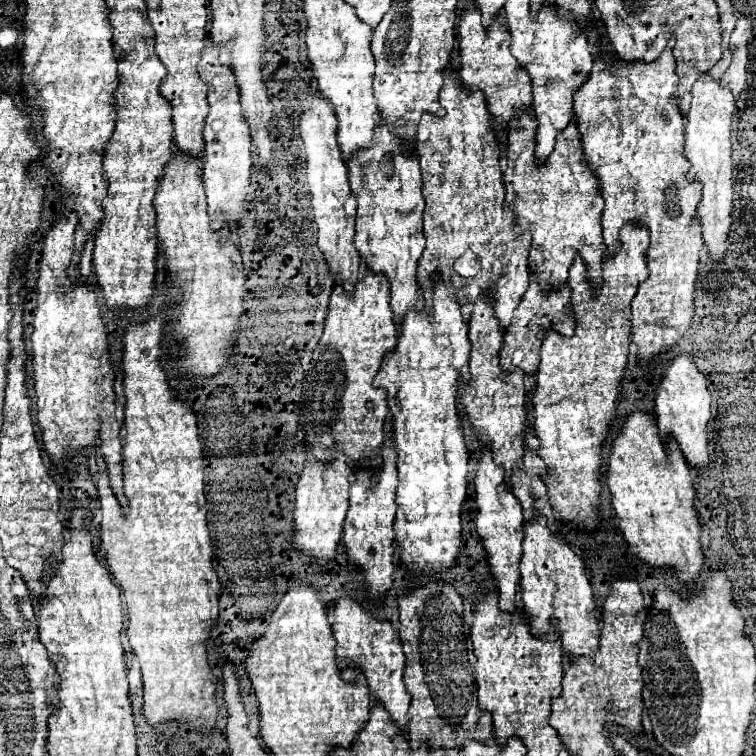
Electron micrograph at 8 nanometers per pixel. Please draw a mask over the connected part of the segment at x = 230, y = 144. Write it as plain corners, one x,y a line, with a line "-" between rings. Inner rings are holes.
210,42
202,50
198,64
200,78
208,86
208,104
210,112
204,126
204,186
208,198
208,212
212,214
212,228
224,224
238,224
244,212
244,200
248,194
248,178
252,168
252,140
248,132
248,122
244,120
240,108
240,88
232,76
232,68
220,64
218,60
220,44

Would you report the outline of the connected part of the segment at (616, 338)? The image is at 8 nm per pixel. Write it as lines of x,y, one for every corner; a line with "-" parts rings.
628,222
620,234
622,246
602,262
602,286
592,286
582,256
574,258
568,276
572,288
568,316
574,318
576,332
572,338
566,338
554,328
548,328
540,348
542,362
536,372
536,392
532,398
534,436
540,442
538,454
548,468
544,482
556,518
576,526
586,526
586,530
594,530
598,524
600,446
612,418
616,416
616,398
628,362
632,300
638,292
638,284
648,276
648,228

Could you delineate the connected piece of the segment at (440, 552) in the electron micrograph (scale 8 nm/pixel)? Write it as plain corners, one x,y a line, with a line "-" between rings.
432,276
432,312
426,308
414,308
404,314
400,322
400,334
396,348
384,356
380,372
376,374
376,386
386,388
388,408
396,430
396,452
398,452
398,490
396,490
396,542
400,548
400,560
420,574
422,570
450,568
460,554
460,510
466,500
468,486
468,454
464,444
464,430
458,420
456,390
458,380
468,380
468,324
462,318
460,304
448,296
448,288
442,276

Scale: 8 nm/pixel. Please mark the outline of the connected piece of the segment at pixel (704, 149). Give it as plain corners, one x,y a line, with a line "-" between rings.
708,72
700,74
700,78
696,80
694,88
692,88
692,102
690,102
690,110
684,116
684,136
686,136
686,148
684,154
690,160
692,168
690,168
690,180
700,180
702,182
702,200
698,204
698,218
704,220
704,244
708,248
708,256
714,258
714,262
718,258
722,258
728,250
728,228
730,228
730,214
732,214
732,158
730,158
730,120
732,120
732,112
734,112
734,96
730,92
728,86
722,86
718,80
714,80

